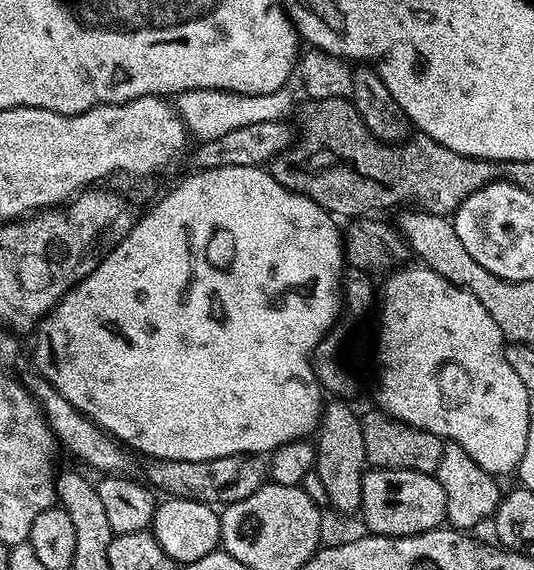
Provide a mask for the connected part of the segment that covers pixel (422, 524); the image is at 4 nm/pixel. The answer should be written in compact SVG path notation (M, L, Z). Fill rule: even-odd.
M371 467L362 474L362 507L360 517L366 523L365 531L375 536L415 536L421 532L431 532L447 523L444 488L440 486L437 475L417 472L407 468Z

